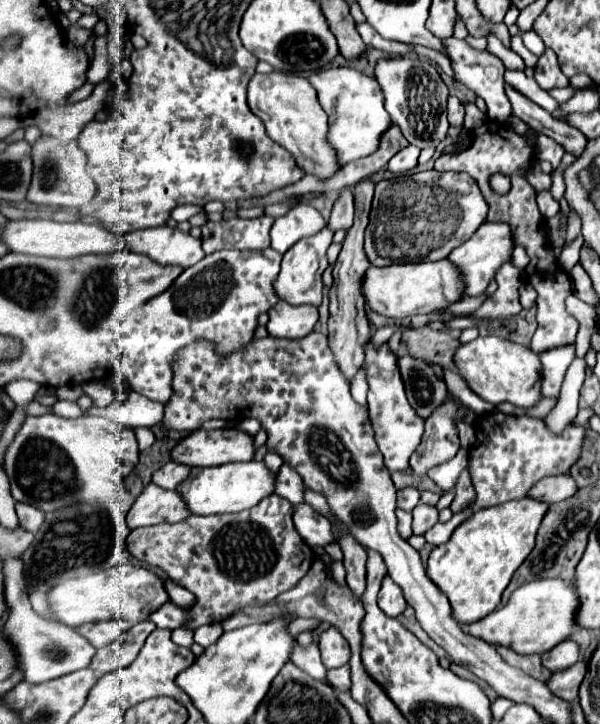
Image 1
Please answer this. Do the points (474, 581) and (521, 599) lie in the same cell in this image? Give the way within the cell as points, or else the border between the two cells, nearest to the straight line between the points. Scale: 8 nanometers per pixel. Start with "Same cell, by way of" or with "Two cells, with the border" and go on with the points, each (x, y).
Two cells, with the border (460, 624), (471, 624), (475, 623), (475, 621), (480, 621), (481, 619), (483, 619), (483, 617), (489, 615), (489, 613), (492, 613), (498, 607)

